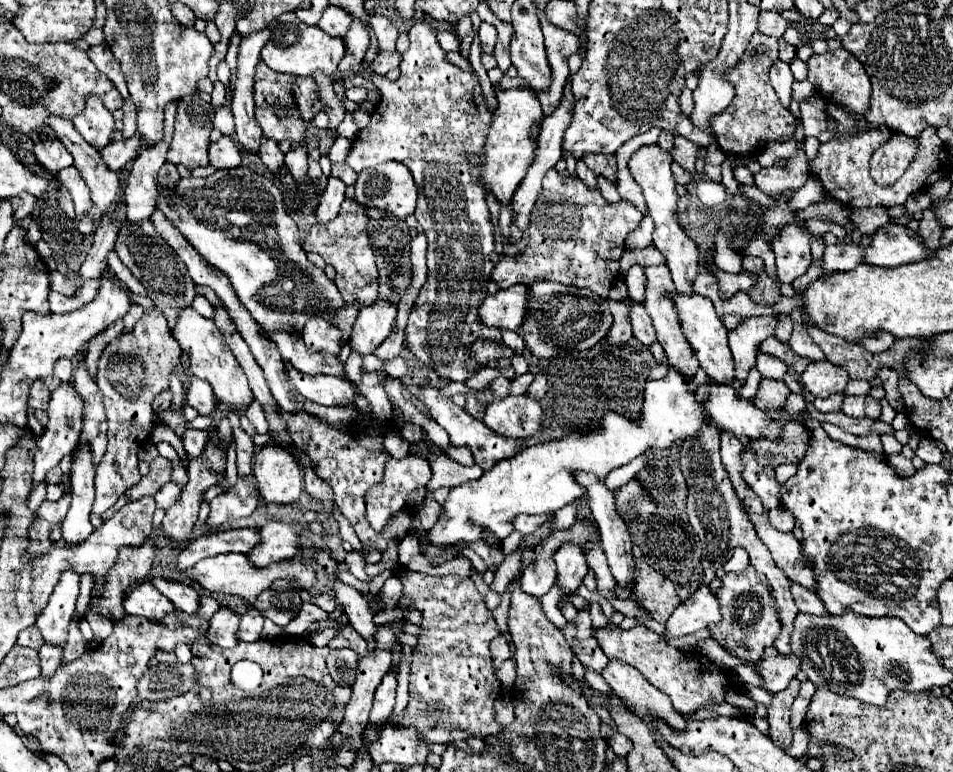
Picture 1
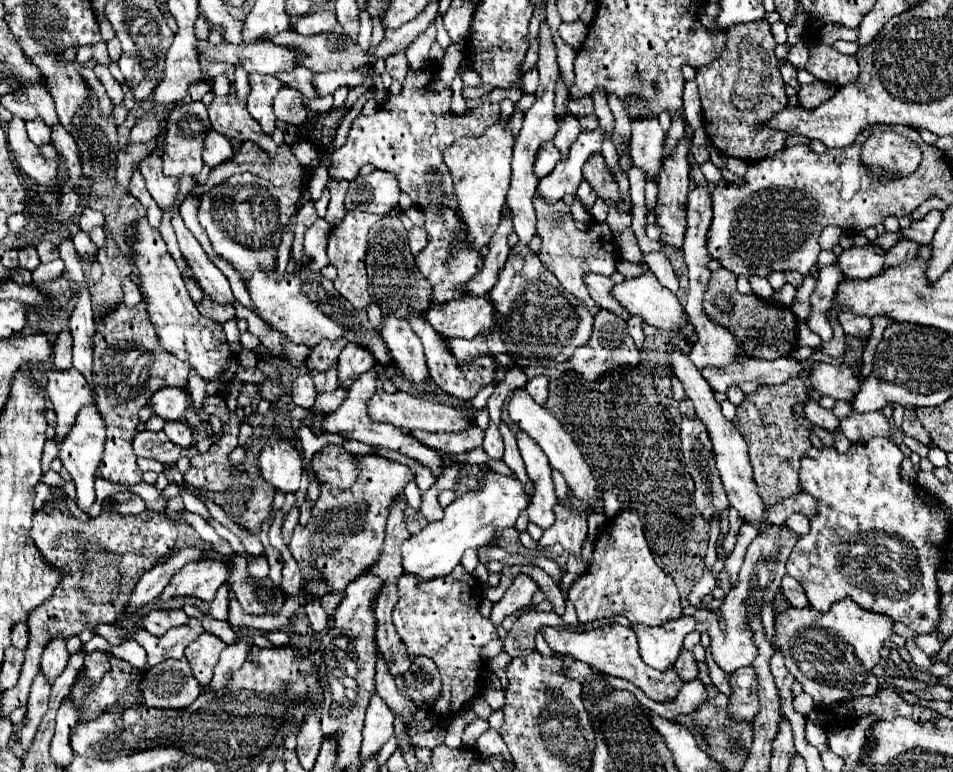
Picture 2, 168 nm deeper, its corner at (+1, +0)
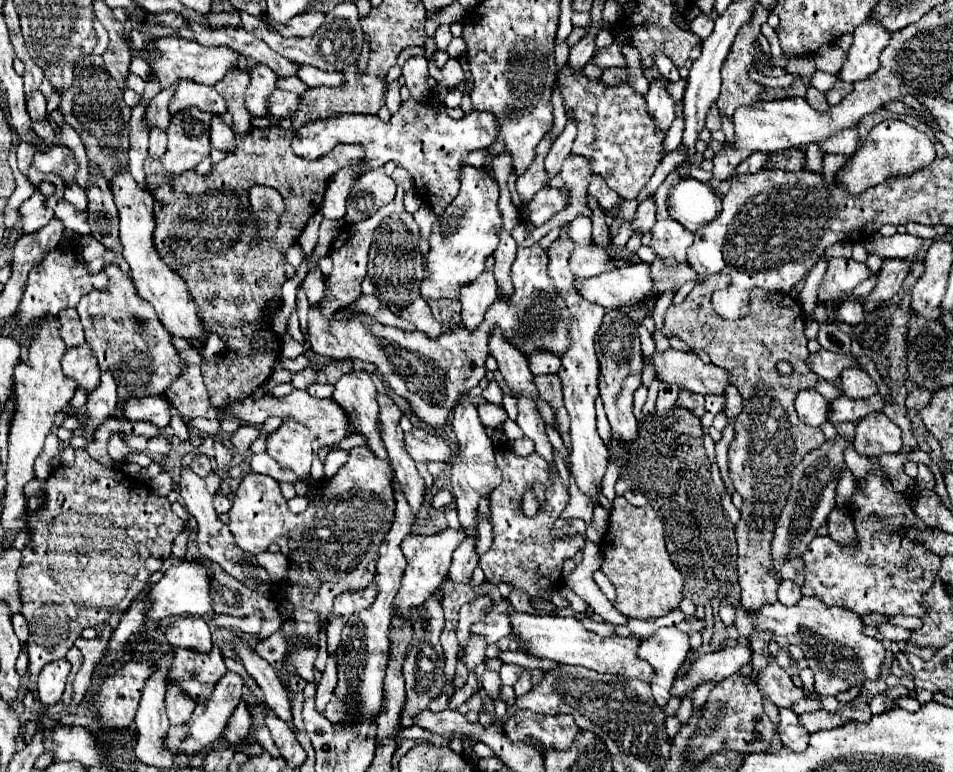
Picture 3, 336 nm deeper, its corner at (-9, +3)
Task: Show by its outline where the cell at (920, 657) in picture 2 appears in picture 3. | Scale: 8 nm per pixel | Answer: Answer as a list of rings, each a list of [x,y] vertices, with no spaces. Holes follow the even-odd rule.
[[[878,623],[876,629],[882,633],[884,639],[890,639],[890,641],[906,641],[910,637],[908,629],[896,627],[896,625],[890,625],[890,623]]]

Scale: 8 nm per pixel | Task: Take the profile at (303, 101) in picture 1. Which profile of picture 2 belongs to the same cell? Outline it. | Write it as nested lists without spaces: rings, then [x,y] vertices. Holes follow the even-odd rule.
[[[282,88],[274,98],[274,112],[280,122],[300,126],[308,118],[308,110],[302,104],[302,94],[294,92],[294,88]]]

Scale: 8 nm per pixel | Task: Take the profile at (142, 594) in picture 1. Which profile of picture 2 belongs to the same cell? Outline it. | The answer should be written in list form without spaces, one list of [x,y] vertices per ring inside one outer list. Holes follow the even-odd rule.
[[[172,608],[172,610],[150,610],[144,618],[142,618],[142,626],[152,632],[154,636],[162,636],[164,632],[168,632],[174,626],[182,626],[188,622],[188,616],[184,614],[184,610],[180,608]]]

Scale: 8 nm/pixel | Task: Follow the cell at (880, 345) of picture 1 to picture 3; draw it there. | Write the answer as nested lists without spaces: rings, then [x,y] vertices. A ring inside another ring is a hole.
[[[846,299],[846,301],[838,303],[836,313],[838,313],[838,319],[840,319],[840,321],[850,323],[850,325],[856,325],[856,323],[862,323],[862,321],[864,321],[862,303],[852,301],[852,299]]]

